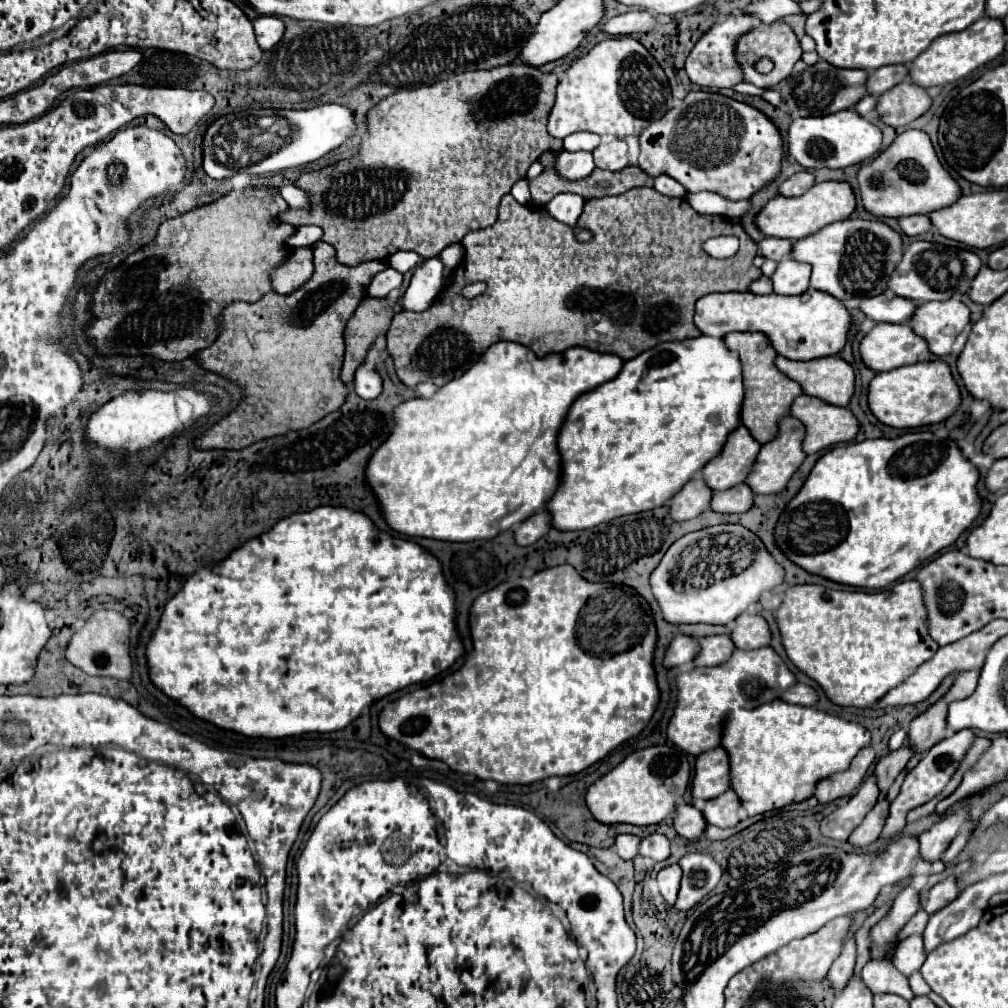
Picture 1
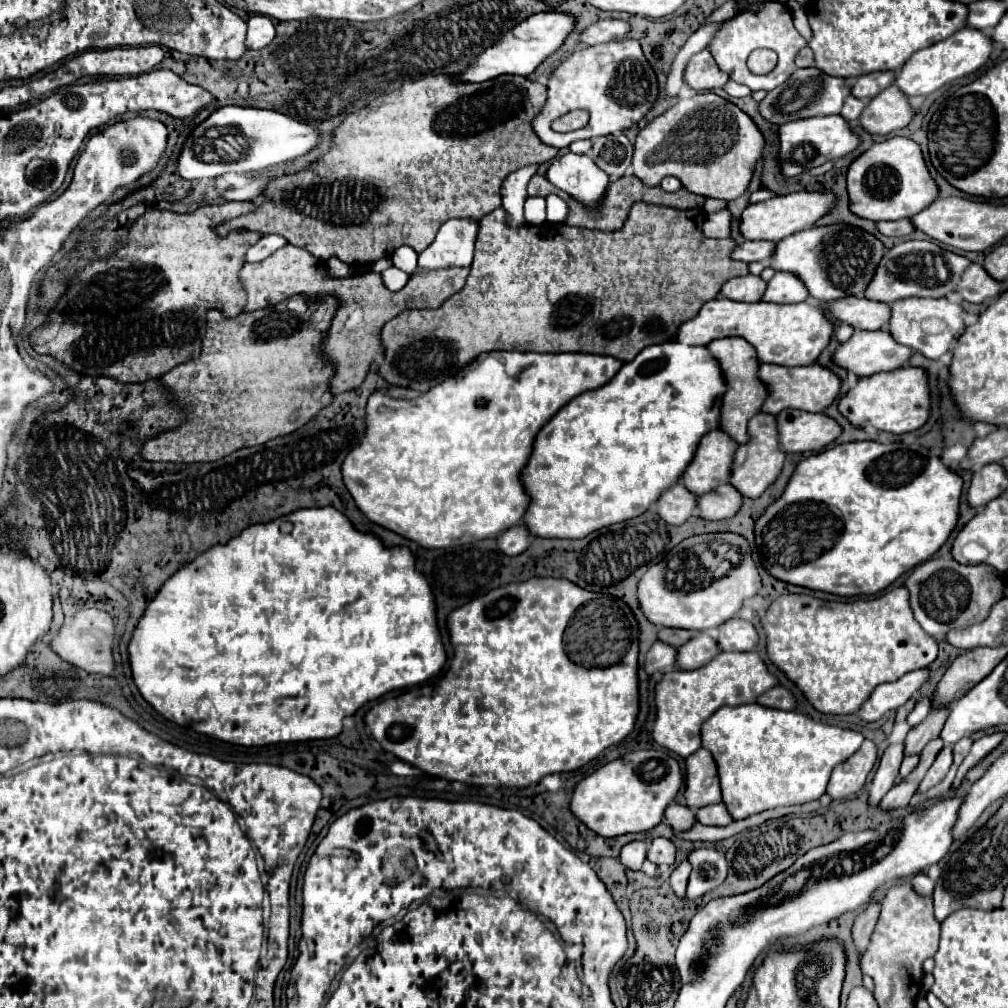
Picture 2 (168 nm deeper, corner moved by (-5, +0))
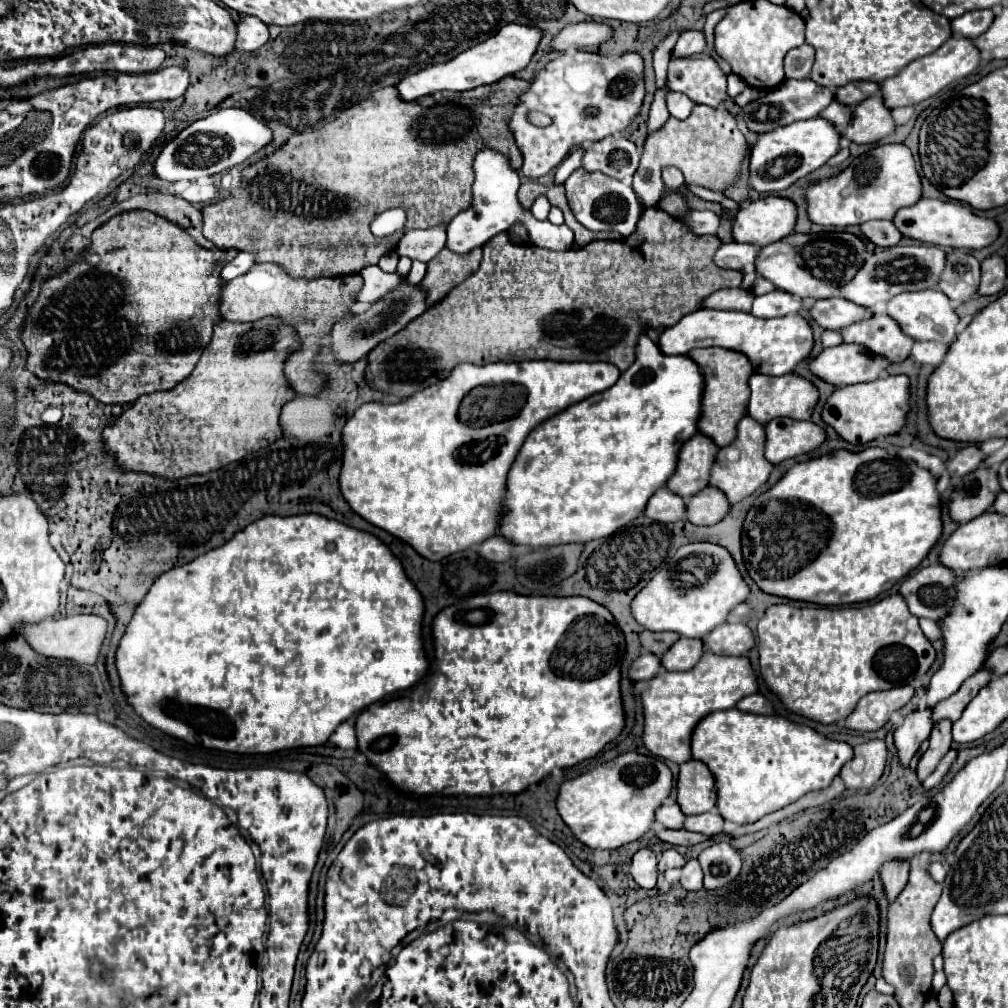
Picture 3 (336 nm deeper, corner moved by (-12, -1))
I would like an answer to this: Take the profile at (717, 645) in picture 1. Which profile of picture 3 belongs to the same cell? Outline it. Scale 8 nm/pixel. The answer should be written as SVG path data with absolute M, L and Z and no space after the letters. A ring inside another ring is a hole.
M680 637L668 649L668 653L662 655L662 665L668 671L688 671L688 669L692 669L700 661L700 657L704 653L706 653L706 649L704 649L704 641L702 639Z

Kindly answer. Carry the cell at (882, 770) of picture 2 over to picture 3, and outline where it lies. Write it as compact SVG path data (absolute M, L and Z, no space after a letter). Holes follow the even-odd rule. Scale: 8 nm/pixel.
M930 709L914 711L894 731L894 745L898 749L898 759L900 759L902 767L910 765L910 761L912 761L914 753L918 751L918 747L922 745L922 741L926 741L930 737L932 721L928 721L928 717L930 717Z

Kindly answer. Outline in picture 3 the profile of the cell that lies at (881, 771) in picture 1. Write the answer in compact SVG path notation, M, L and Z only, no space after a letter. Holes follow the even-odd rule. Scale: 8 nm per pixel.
M980 669L978 673L974 673L972 677L968 677L968 681L964 681L964 685L946 701L942 701L940 705L936 705L932 709L932 723L938 723L942 719L950 719L952 723L962 715L962 711L966 709L966 705L970 703L970 699L990 681L990 673L984 669Z

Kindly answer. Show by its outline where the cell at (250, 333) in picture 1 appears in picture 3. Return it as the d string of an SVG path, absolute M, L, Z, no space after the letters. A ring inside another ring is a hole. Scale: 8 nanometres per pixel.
M264 317L252 323L234 323L234 321L220 321L218 325L214 325L214 333L212 339L208 343L208 347L204 349L200 361L196 363L194 371L190 373L190 377L186 377L184 381L180 381L180 385L176 385L174 389L168 391L156 391L156 393L148 393L138 397L124 413L120 419L116 419L106 431L104 431L104 443L108 451L116 453L116 461L120 467L124 469L132 469L132 471L148 471L148 473L156 473L156 475L164 475L164 477L184 477L184 475L192 475L192 473L208 473L212 469L220 469L228 463L234 463L238 459L242 459L246 453L258 451L262 447L272 445L274 441L284 437L282 425L280 425L280 411L282 407L292 401L296 397L296 391L290 387L286 375L284 375L284 365L288 361L288 357L300 349L300 337L294 331L292 325L286 325L282 319L278 317Z

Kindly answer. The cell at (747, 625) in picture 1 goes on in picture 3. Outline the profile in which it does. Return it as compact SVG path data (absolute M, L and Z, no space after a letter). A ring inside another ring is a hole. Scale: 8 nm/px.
M724 623L704 637L704 645L718 655L746 655L754 647L754 633L744 623Z

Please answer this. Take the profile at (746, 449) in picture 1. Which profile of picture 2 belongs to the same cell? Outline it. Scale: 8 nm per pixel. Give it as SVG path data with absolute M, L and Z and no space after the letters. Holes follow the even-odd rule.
M721 430L707 432L695 450L693 460L681 474L679 482L695 496L707 494L729 480L737 444Z

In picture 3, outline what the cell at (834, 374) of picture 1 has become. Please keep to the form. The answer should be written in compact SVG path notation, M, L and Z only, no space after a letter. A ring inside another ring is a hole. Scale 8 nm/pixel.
M754 373L750 377L750 389L752 389L752 395L748 401L748 415L760 423L768 423L776 417L810 419L814 407L818 405L818 399L820 399L818 387L812 381L808 381L806 377L796 375L796 373L788 373L782 377L770 377L770 375Z

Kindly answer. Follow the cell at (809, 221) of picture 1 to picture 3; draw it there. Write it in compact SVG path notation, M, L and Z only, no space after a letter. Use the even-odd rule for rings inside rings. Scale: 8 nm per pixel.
M768 195L764 199L752 201L748 207L736 213L732 235L738 243L770 245L794 233L798 221L798 207L794 201Z

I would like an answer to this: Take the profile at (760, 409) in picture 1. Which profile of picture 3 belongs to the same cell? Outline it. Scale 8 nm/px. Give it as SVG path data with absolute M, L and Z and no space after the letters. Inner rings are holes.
M706 347L694 349L688 353L706 377L706 391L704 391L704 413L698 421L698 429L714 439L718 447L726 447L736 439L736 425L746 415L748 399L750 399L750 385L748 379L752 375L752 363L744 353L722 349L722 347Z

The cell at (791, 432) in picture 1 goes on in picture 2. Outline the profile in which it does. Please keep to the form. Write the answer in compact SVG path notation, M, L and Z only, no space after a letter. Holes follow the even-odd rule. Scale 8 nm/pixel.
M755 414L749 424L749 442L737 446L735 456L733 456L733 466L731 466L731 474L729 474L729 484L743 494L745 498L759 498L763 494L763 490L767 486L771 486L785 462L785 454L779 450L777 446L777 424L775 424L775 416L771 414Z

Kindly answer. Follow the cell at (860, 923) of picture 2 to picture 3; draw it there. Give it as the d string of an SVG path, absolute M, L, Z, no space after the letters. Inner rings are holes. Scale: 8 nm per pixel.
M884 865L884 869L880 871L880 879L888 903L892 903L898 897L898 893L904 889L908 881L908 869L910 865Z

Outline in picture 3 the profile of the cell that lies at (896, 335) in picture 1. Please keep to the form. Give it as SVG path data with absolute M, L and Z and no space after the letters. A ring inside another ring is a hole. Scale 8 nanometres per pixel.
M842 343L824 349L816 359L812 359L810 371L836 387L846 387L878 379L888 365L886 357L870 353L864 345Z

